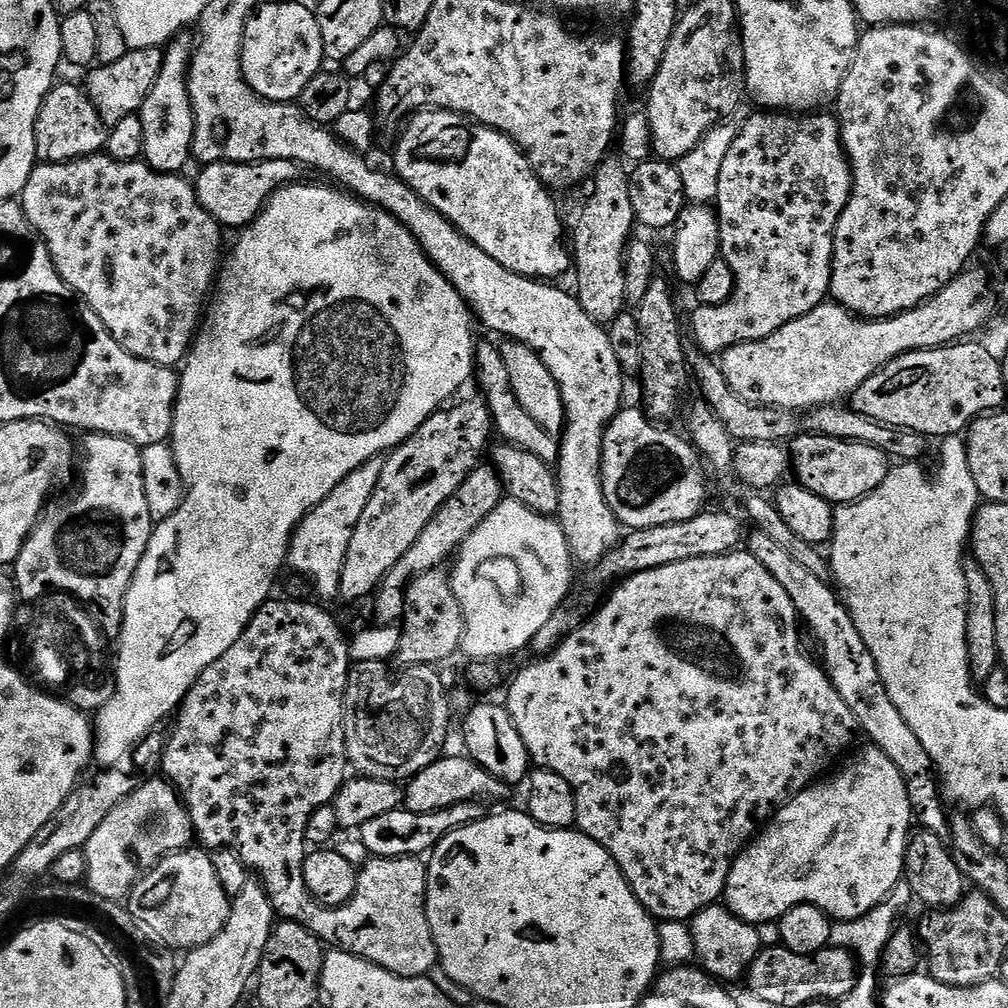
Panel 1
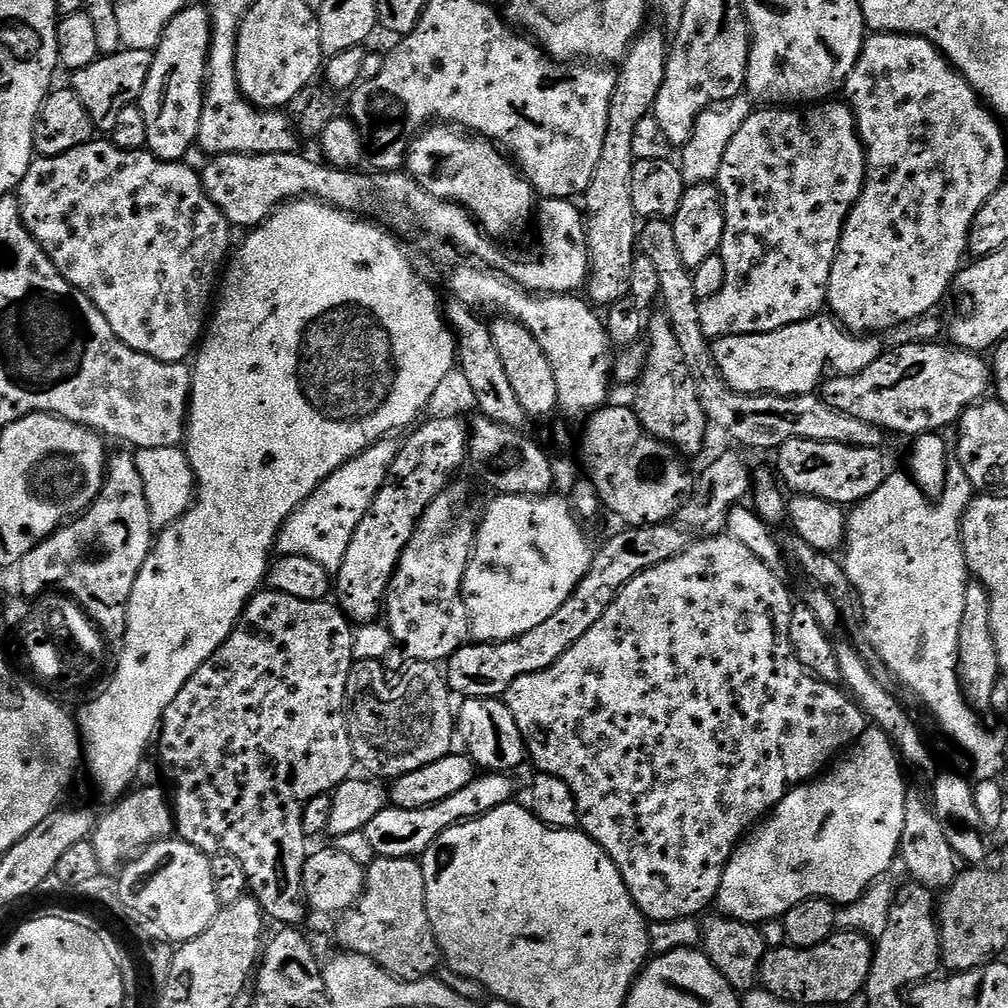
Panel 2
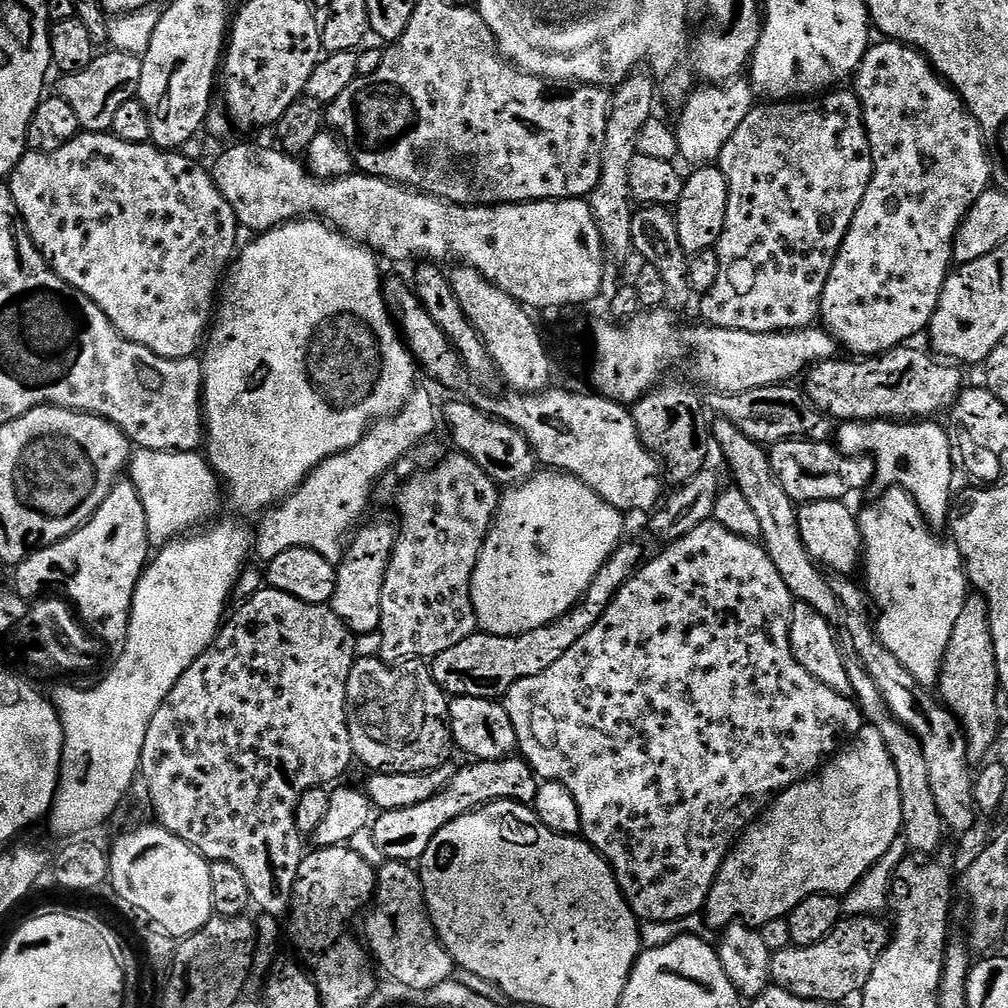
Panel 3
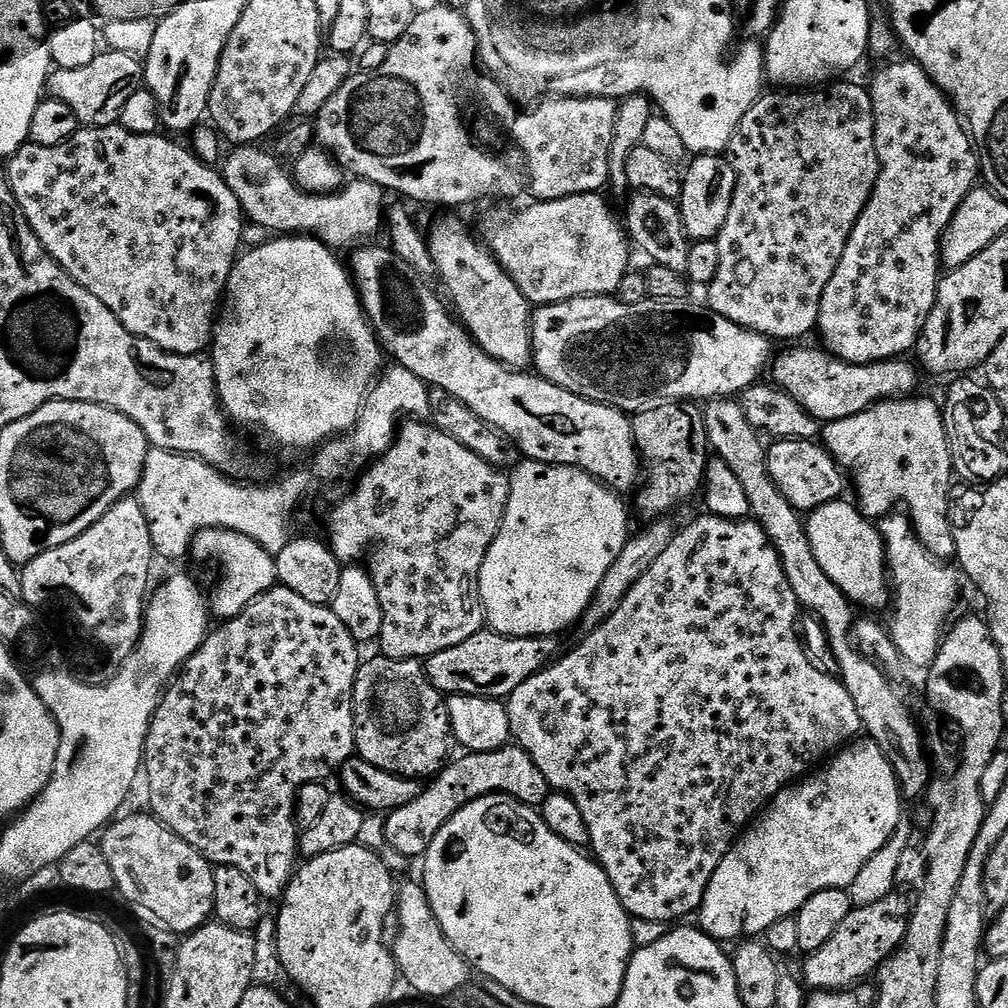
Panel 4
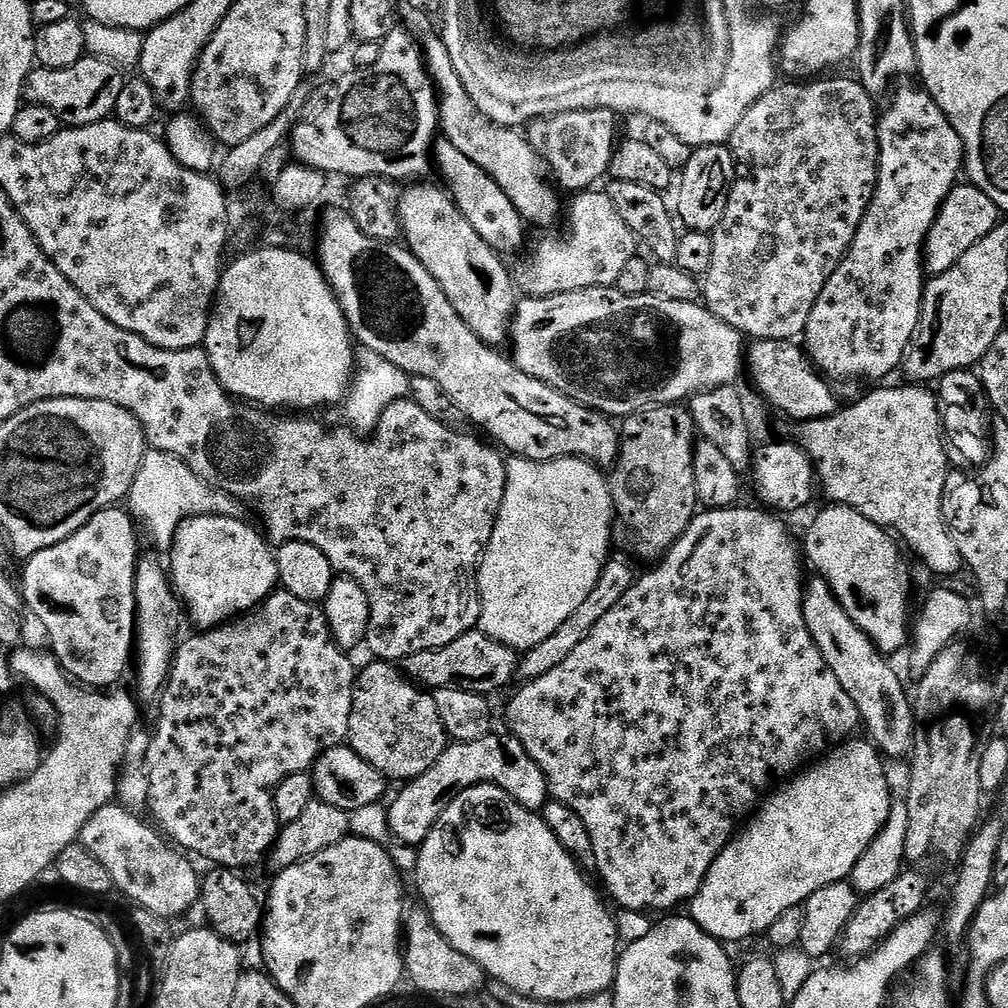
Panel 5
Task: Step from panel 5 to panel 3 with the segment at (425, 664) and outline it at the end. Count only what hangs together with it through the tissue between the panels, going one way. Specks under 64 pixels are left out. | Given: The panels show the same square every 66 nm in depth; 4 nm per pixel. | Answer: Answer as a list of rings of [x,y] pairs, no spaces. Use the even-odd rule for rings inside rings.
[[[625,539],[610,554],[602,570],[598,570],[594,582],[590,582],[587,596],[575,608],[554,622],[538,626],[538,630],[530,630],[521,636],[491,636],[483,630],[473,632],[470,638],[462,638],[458,646],[450,646],[450,650],[442,650],[442,654],[431,657],[434,682],[438,682],[441,690],[452,698],[469,696],[499,701],[508,695],[514,682],[522,678],[534,678],[542,674],[542,670],[550,670],[550,666],[554,666],[554,662],[558,662],[558,658],[562,658],[562,654],[566,654],[566,650],[570,650],[578,638],[585,636],[597,624],[620,587],[632,579],[653,556],[654,552],[642,541]]]

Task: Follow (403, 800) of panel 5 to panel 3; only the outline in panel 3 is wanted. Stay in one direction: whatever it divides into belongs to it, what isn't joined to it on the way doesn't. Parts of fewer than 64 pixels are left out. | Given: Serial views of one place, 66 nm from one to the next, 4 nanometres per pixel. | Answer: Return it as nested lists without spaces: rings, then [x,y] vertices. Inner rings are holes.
[[[513,754],[504,760],[468,762],[461,772],[457,771],[453,775],[442,791],[434,794],[434,798],[426,798],[426,802],[418,802],[418,806],[380,812],[370,825],[372,844],[384,855],[385,861],[419,861],[426,854],[426,846],[430,846],[434,834],[438,834],[442,826],[494,800],[513,800],[530,806],[536,797],[537,787],[536,773],[519,755]]]

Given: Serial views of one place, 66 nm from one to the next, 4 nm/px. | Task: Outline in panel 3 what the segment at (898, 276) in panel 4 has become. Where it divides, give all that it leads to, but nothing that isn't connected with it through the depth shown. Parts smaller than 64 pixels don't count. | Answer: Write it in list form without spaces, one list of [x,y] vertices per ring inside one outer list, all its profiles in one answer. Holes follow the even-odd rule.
[[[885,39],[884,44],[873,43],[867,54],[862,58],[859,68],[854,73],[854,91],[860,99],[860,105],[864,111],[864,125],[868,131],[868,141],[872,151],[872,177],[870,186],[866,190],[866,198],[862,198],[862,206],[858,206],[858,214],[854,214],[854,222],[850,222],[850,230],[840,247],[840,253],[836,256],[834,266],[830,270],[830,278],[824,287],[824,293],[820,299],[819,323],[824,331],[829,332],[845,353],[856,358],[869,356],[881,356],[892,348],[907,345],[911,336],[916,336],[925,331],[932,322],[932,315],[938,306],[938,298],[942,294],[942,286],[948,281],[948,274],[953,267],[952,243],[956,240],[958,226],[964,221],[964,215],[968,213],[975,200],[983,192],[989,191],[993,183],[992,166],[989,149],[984,142],[984,134],[980,131],[980,124],[968,112],[963,100],[954,89],[941,80],[939,74],[932,69],[928,59],[915,48],[899,43],[895,40]]]

